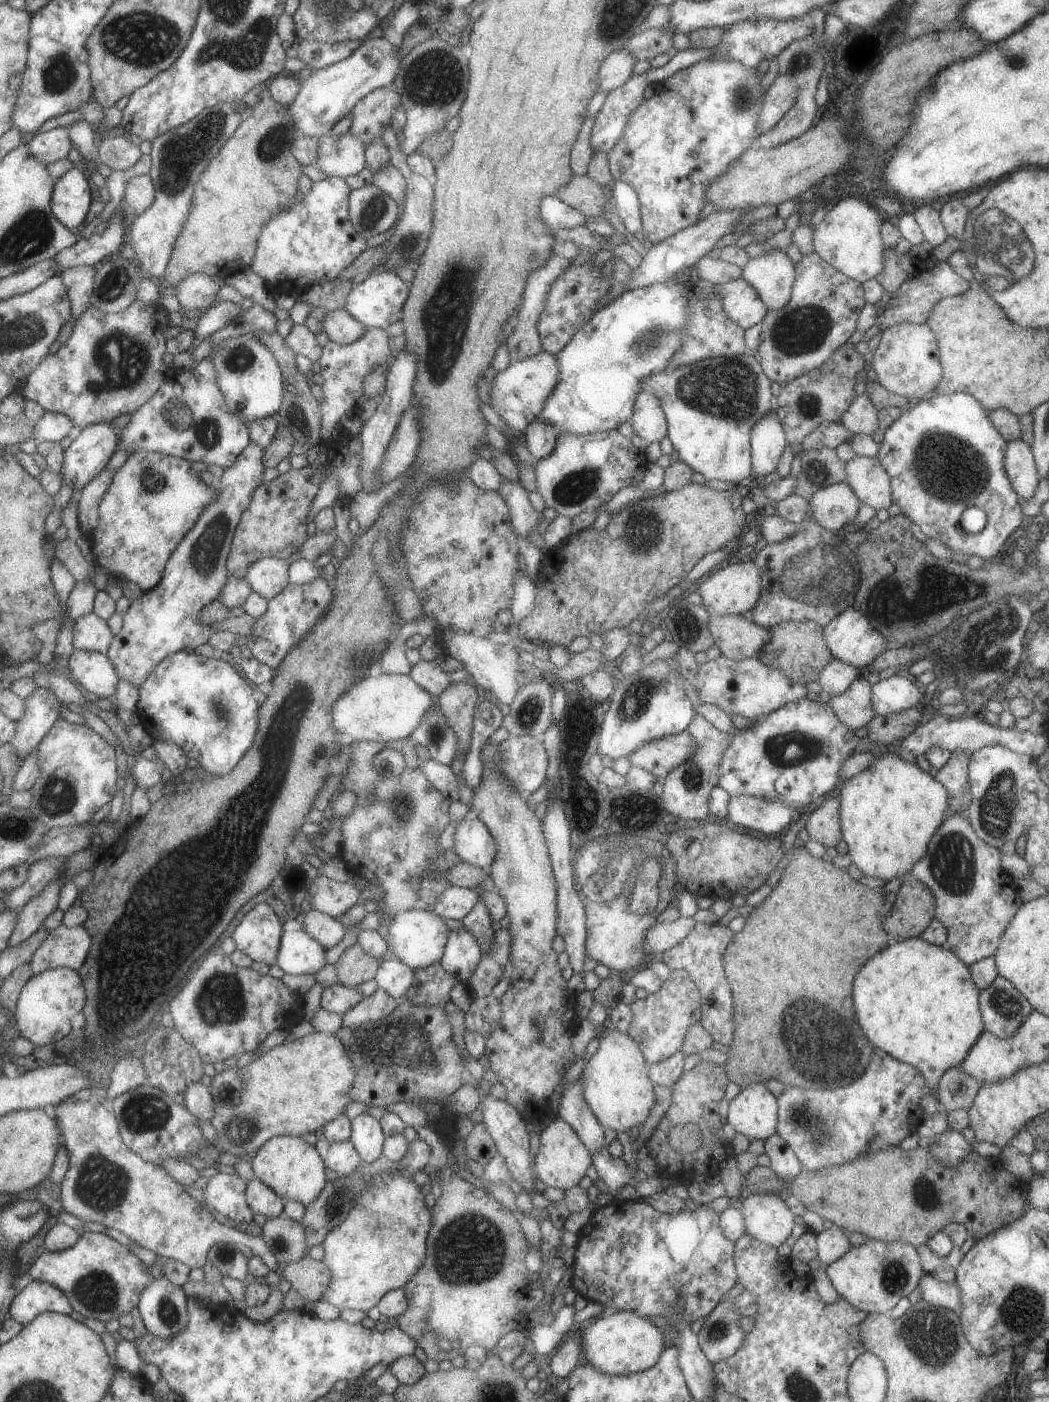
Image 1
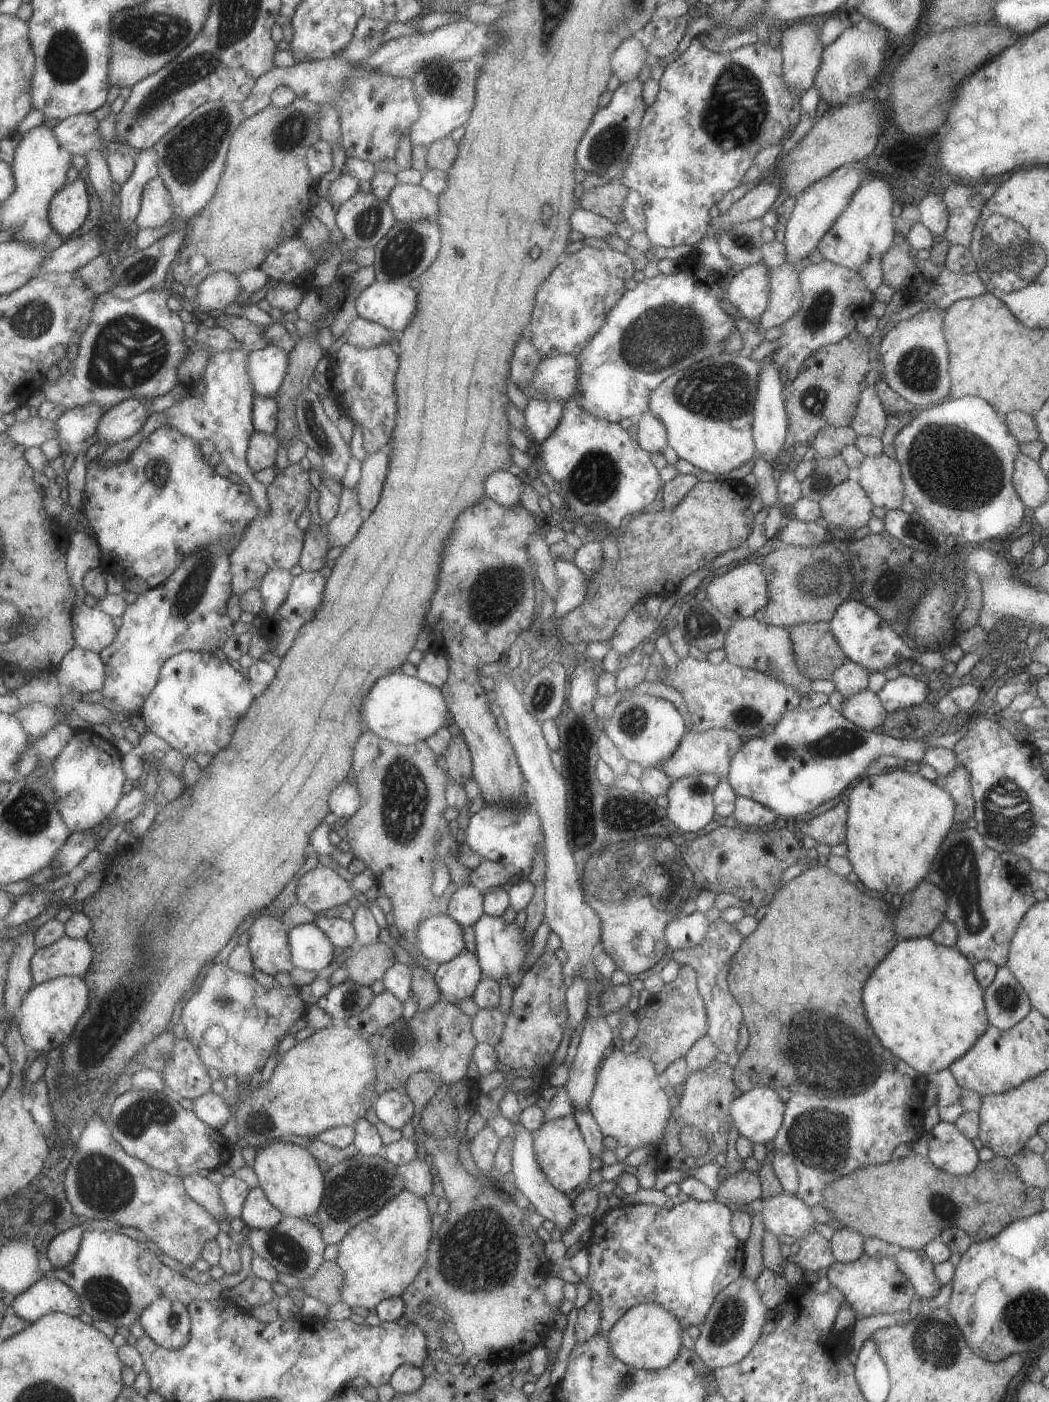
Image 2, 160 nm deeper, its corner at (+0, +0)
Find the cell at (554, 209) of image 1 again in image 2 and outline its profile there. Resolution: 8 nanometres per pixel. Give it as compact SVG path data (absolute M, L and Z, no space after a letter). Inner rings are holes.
M577 207L569 217L569 224L573 231L584 237L601 238L616 235L615 225L612 220L595 214L594 212Z

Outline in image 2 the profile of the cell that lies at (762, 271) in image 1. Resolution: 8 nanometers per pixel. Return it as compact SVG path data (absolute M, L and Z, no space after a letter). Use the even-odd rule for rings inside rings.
M783 263L781 266L768 271L769 296L766 311L758 318L759 326L756 328L760 333L772 326L782 325L790 319L802 307L802 292L798 281L798 271L791 265Z

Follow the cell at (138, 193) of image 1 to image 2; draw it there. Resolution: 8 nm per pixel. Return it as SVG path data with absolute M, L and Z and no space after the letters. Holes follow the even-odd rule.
M155 177L145 187L142 209L136 223L142 228L165 226L175 216L174 200L163 178Z

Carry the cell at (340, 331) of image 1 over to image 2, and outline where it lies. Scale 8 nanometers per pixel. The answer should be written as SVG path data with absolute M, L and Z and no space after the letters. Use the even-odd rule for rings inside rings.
M359 316L349 322L342 335L345 336L347 343L364 349L387 345L391 342L391 338L398 338L398 334L391 329L386 329Z

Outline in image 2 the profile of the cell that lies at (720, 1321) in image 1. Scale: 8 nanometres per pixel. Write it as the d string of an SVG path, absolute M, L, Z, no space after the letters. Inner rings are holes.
M739 1277L720 1290L713 1299L706 1317L699 1326L700 1333L694 1342L694 1350L707 1369L728 1367L737 1364L757 1342L772 1310L762 1301L756 1280Z

